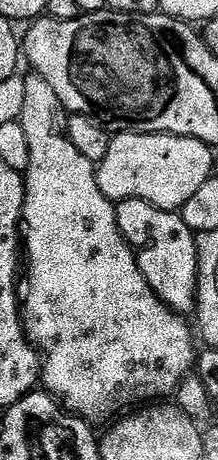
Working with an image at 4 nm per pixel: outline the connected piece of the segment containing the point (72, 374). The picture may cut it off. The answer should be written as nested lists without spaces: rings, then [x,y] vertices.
[[[34,73],[28,74],[28,76],[23,79],[25,105],[18,117],[18,122],[22,123],[25,129],[25,137],[29,141],[29,165],[25,172],[23,217],[21,220],[21,227],[25,232],[25,278],[21,283],[23,332],[27,335],[28,342],[41,356],[41,383],[47,394],[58,399],[66,410],[79,416],[87,423],[92,425],[105,423],[104,425],[107,425],[140,405],[151,405],[156,401],[166,400],[163,399],[166,395],[167,398],[174,396],[179,386],[183,384],[183,380],[192,374],[197,363],[197,350],[195,351],[195,343],[191,340],[191,331],[182,320],[184,318],[172,311],[170,307],[166,307],[156,297],[153,289],[139,271],[139,263],[135,259],[134,251],[127,244],[125,236],[119,232],[119,222],[115,216],[116,204],[112,200],[106,199],[101,193],[99,182],[95,176],[96,164],[91,163],[89,157],[81,157],[81,153],[77,153],[77,149],[73,146],[73,141],[69,141],[67,136],[68,112],[64,111],[61,101],[53,93],[53,89],[50,88],[47,81]]]

